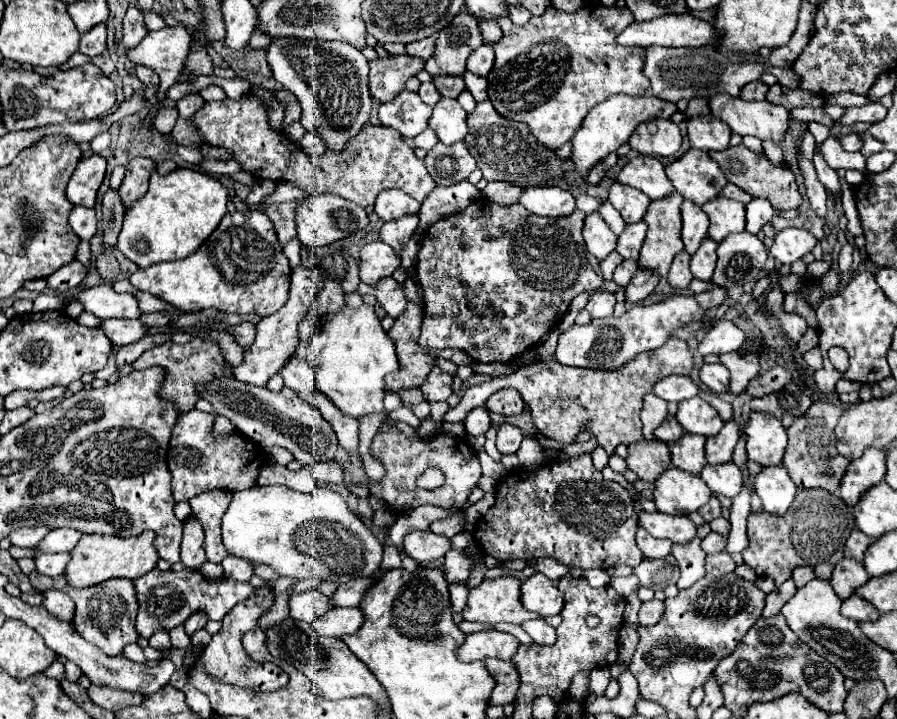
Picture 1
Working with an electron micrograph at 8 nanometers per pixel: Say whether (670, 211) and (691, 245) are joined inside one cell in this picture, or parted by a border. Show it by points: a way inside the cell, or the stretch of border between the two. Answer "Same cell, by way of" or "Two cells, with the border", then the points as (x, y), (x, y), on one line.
Two cells, with the border (684, 249), (683, 240), (681, 237), (682, 217), (680, 208), (682, 202), (685, 199)

